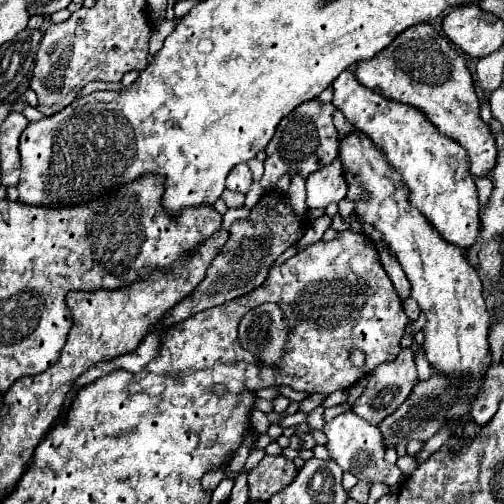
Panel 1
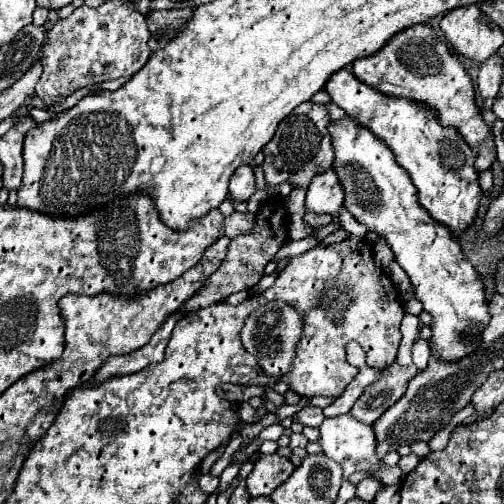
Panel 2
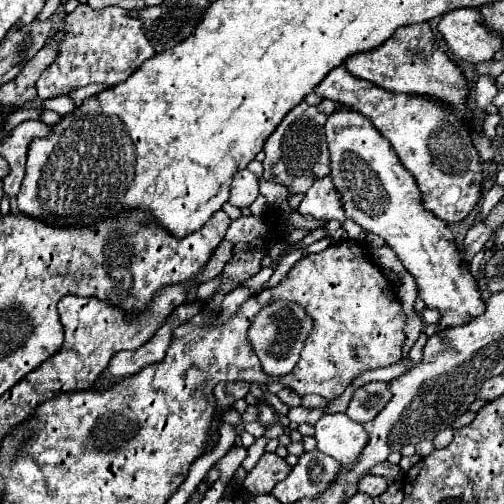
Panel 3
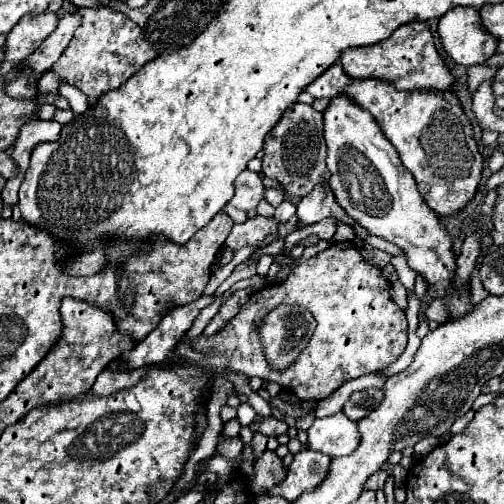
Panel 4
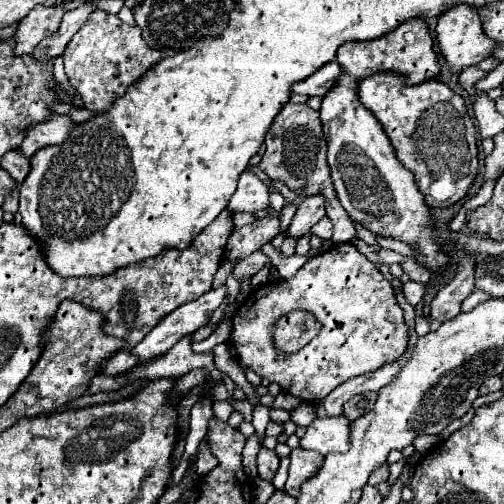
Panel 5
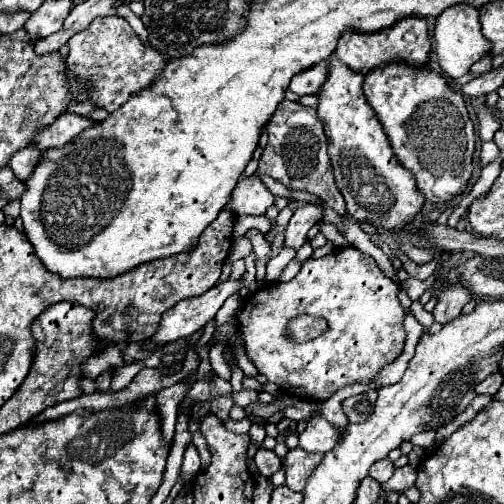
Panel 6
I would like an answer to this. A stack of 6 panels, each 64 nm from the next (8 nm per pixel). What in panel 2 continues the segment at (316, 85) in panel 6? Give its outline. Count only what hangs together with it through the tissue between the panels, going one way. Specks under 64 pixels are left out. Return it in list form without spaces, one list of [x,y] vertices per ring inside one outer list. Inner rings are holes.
[[[346,68],[328,80],[324,90],[332,96],[336,106],[392,150],[396,164],[408,172],[418,192],[418,204],[436,222],[450,228],[454,238],[460,238],[474,224],[482,190],[478,184],[478,172],[474,170],[474,154],[454,128],[442,128],[428,106],[404,98],[384,96],[360,82]]]

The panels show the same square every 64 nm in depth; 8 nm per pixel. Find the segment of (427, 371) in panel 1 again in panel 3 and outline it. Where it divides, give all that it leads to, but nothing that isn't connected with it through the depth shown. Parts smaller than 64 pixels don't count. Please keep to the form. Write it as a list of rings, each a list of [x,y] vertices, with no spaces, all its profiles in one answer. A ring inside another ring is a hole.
[[[422,332],[420,334],[420,338],[416,340],[416,344],[412,346],[412,350],[410,350],[410,360],[414,362],[414,364],[418,364],[418,362],[422,362],[422,350],[424,350],[424,344],[426,344],[426,334]]]

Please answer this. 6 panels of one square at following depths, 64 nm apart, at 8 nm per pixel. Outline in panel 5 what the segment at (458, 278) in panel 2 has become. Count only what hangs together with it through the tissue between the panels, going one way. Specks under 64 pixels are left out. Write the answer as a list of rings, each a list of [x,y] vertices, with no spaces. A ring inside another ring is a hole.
[[[340,76],[338,84],[324,96],[320,120],[328,142],[328,166],[336,196],[348,216],[376,236],[406,242],[418,256],[416,262],[430,272],[444,272],[448,256],[442,252],[442,240],[434,232],[432,214],[426,206],[412,172],[408,172],[394,154],[380,122],[358,102],[356,80]]]

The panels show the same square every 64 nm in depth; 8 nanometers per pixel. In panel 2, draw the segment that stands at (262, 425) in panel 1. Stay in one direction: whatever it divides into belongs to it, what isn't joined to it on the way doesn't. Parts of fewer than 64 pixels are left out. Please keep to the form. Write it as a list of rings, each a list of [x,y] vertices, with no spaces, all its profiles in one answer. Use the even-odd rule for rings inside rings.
[[[247,401],[241,403],[238,413],[240,418],[246,424],[254,424],[261,420],[261,417],[256,413],[256,409],[253,408]]]

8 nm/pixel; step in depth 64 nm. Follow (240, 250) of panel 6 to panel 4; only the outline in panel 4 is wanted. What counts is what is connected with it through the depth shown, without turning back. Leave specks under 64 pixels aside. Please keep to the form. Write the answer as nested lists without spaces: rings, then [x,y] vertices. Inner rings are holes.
[[[254,216],[248,218],[242,224],[234,224],[232,232],[226,238],[226,246],[230,246],[234,252],[242,246],[268,246],[278,238],[278,222],[274,218]]]

